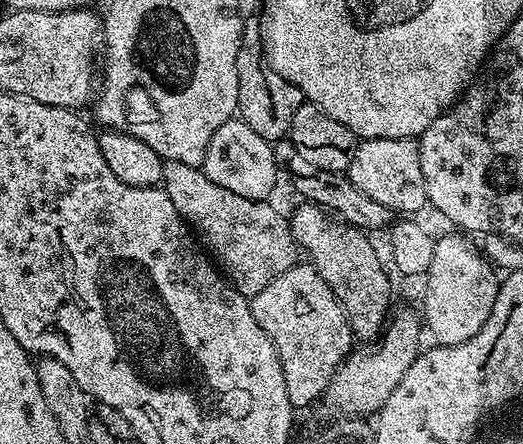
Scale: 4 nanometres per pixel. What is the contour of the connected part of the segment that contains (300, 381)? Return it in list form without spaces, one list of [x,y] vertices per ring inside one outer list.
[[[299,262],[284,270],[276,282],[268,282],[264,290],[256,293],[250,300],[250,309],[260,330],[272,338],[284,372],[290,405],[296,410],[308,407],[317,396],[319,399],[325,393],[330,375],[350,355],[355,343],[340,302],[313,264]]]

